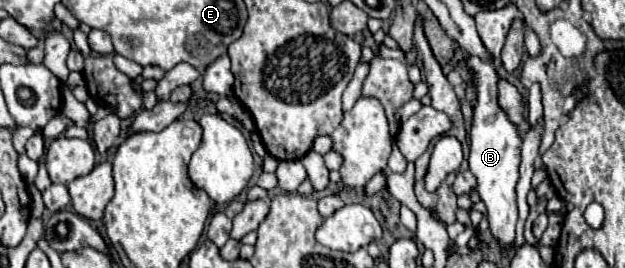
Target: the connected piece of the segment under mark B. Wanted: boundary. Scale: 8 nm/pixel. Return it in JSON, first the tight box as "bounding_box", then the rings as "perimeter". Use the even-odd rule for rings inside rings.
{"bounding_box":[468,57,522,251],"perimeter":[[[468,57],[468,65],[476,71],[478,77],[478,105],[474,107],[474,121],[470,129],[470,171],[478,179],[478,195],[486,205],[486,215],[490,223],[490,231],[494,239],[510,251],[516,241],[516,181],[518,181],[518,165],[520,165],[520,145],[522,137],[518,135],[516,127],[508,121],[504,111],[498,107],[498,93],[496,81],[498,73],[492,63],[484,63],[478,57]]]}

